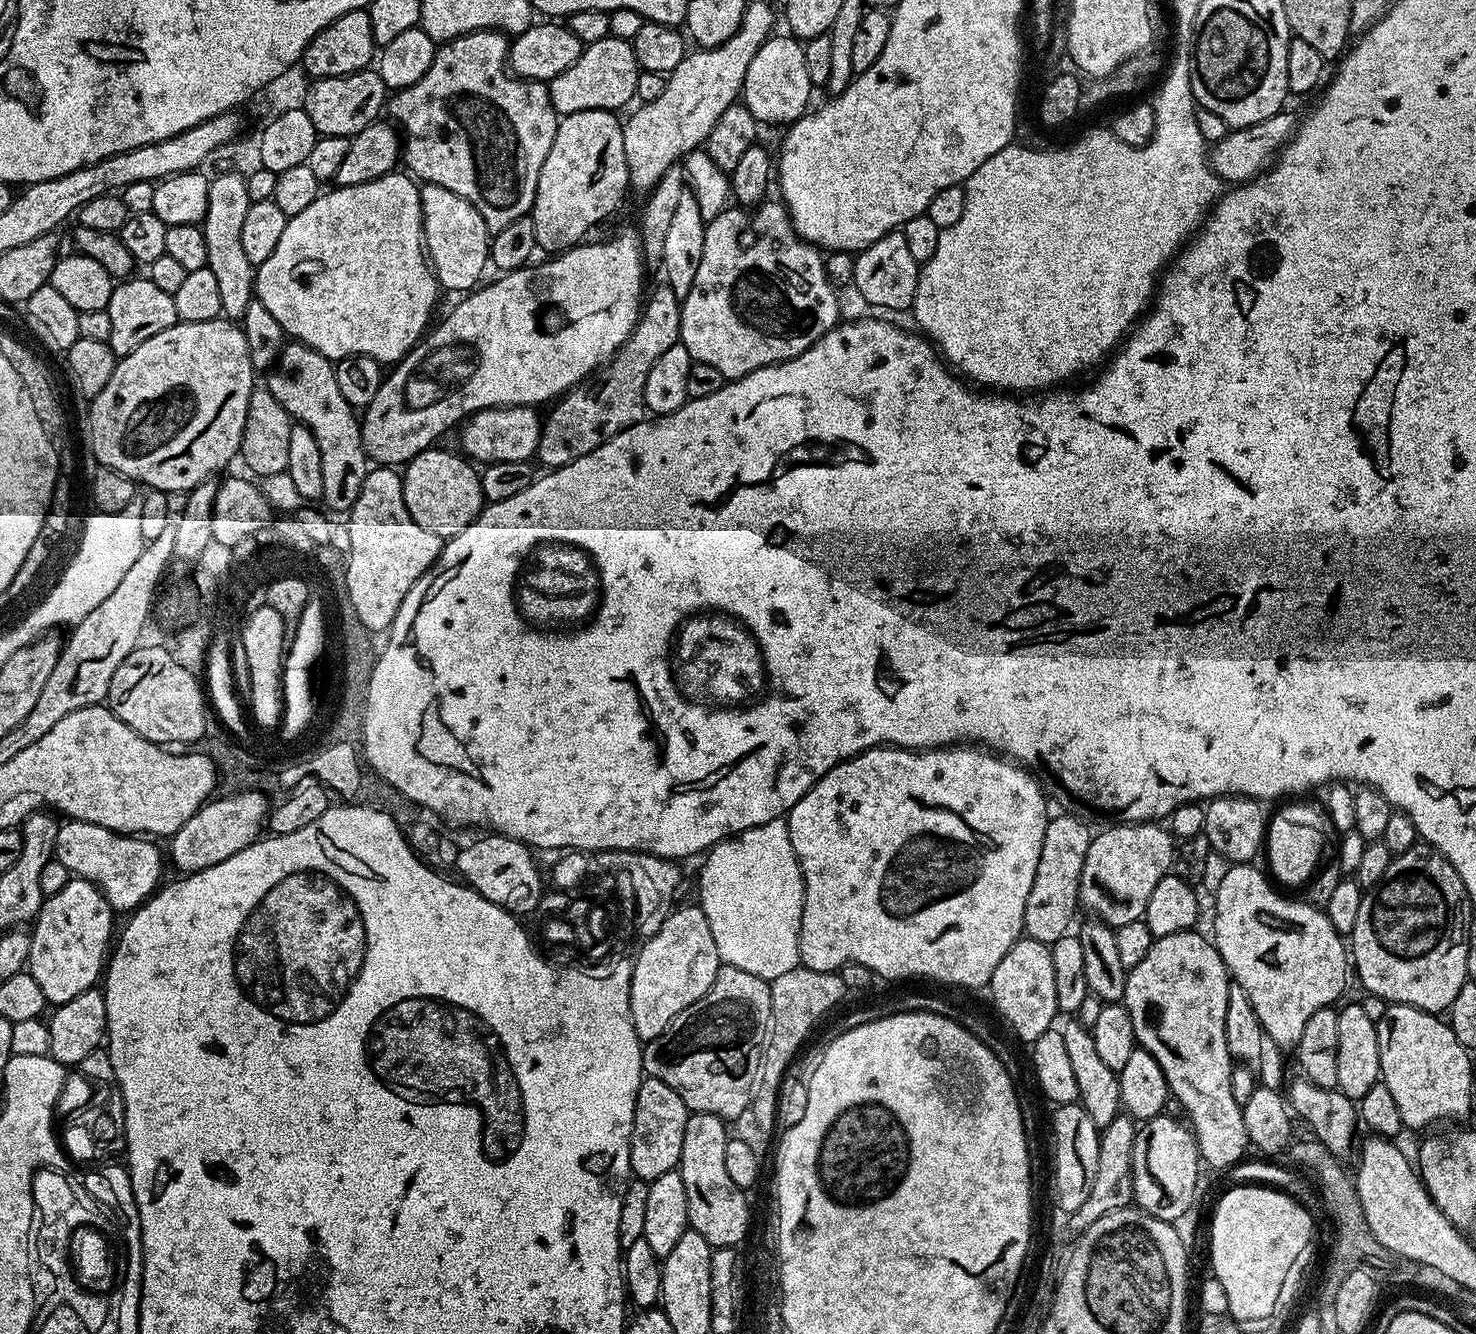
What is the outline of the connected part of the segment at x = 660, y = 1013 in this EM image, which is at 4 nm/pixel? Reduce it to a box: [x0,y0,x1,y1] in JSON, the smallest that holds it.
[630,907,721,1042]

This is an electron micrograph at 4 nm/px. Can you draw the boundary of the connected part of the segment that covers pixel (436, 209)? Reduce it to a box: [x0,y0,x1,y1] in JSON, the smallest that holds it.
[420,184,490,294]

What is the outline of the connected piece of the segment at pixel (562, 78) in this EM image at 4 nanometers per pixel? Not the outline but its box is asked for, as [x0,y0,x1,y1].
[547,34,641,117]

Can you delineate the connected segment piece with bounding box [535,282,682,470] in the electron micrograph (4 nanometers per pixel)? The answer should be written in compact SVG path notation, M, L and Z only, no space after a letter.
M667 282L661 283L660 288L654 289L652 297L650 296L651 292L630 338L626 338L616 355L599 369L595 379L577 384L567 395L551 405L553 408L549 416L543 417L535 459L541 460L545 469L555 470L566 466L598 450L598 446L602 446L622 430L645 419L646 377L650 375L654 362L658 362L658 358L662 358L662 354L666 354L670 346L680 343L682 303L674 294L674 290L670 290Z

